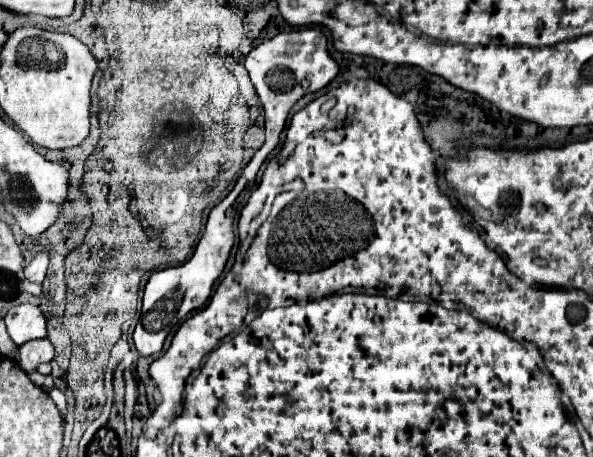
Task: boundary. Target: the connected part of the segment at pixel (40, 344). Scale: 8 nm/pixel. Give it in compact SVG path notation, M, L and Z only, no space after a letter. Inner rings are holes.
M48 338L30 340L20 346L20 366L22 370L32 370L42 362L50 362L54 358L54 346Z

